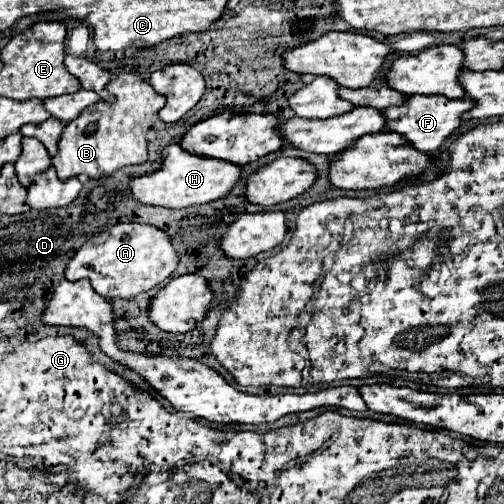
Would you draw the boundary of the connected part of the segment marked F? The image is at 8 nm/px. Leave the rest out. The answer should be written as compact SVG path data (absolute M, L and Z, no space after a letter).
M410 96L402 106L392 106L386 108L386 128L398 134L404 134L414 148L422 152L434 152L438 150L448 136L460 128L462 116L472 110L474 102L470 98L460 98L460 100L450 100L444 96Z

